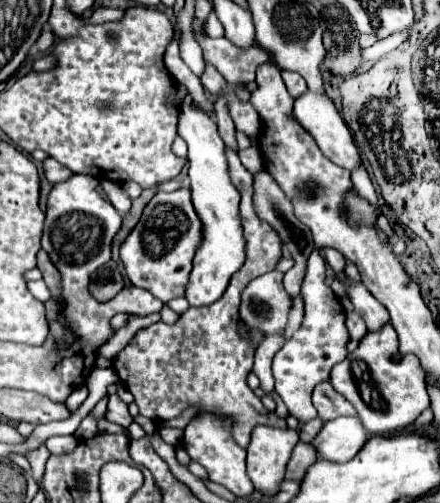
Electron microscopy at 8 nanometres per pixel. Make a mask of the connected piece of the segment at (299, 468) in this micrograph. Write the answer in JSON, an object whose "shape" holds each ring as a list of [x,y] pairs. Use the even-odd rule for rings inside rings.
{"shape":[[[298,443],[292,451],[292,457],[288,461],[288,467],[286,467],[286,477],[290,479],[298,479],[298,477],[304,477],[308,467],[314,465],[318,461],[318,453],[314,449],[314,445],[310,443]]]}

